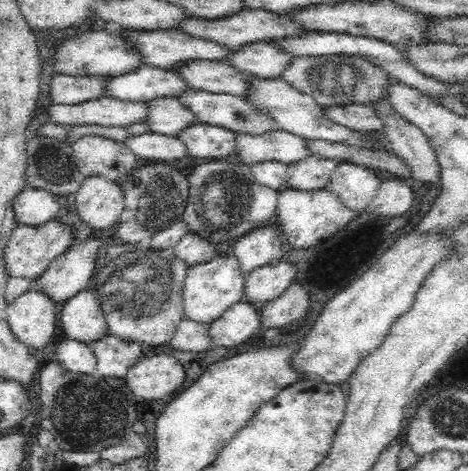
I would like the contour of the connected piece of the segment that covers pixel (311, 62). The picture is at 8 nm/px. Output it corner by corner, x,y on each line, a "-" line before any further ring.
322,54
297,57
287,70
281,74
295,90
309,94
324,108
349,106
349,104
377,104
379,100
387,101
387,94
396,80
383,70
383,67
371,63
361,55

